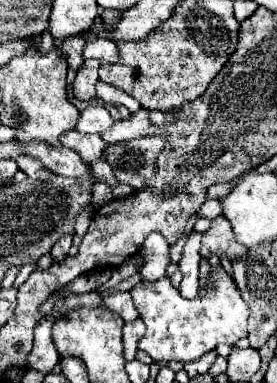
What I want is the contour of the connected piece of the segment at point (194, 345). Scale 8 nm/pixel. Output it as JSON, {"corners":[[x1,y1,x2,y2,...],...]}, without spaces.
{"corners":[[218,268,214,274,210,274,206,296,196,296,196,300,182,298,168,278,148,284,140,282,130,290,130,294,142,322,146,324,146,334,138,348,148,352,154,362,180,360,186,364,198,360,218,344,234,346,240,338,246,338,246,320,250,312,236,290,234,280,224,268]]}

